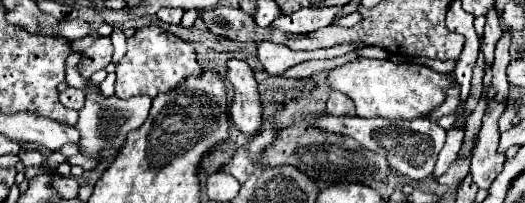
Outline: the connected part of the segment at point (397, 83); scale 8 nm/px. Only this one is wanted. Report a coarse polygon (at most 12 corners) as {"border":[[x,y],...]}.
{"border":[[359,58],[331,70],[361,118],[429,116],[453,72]]}

